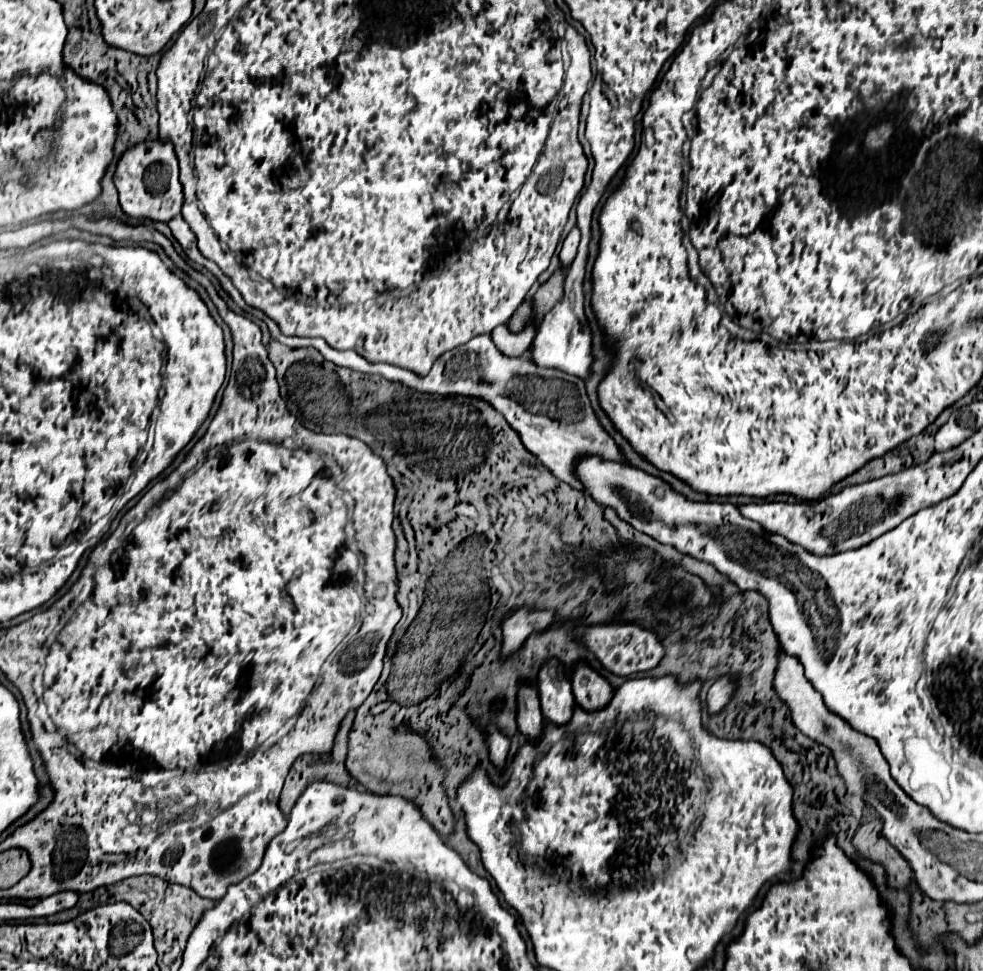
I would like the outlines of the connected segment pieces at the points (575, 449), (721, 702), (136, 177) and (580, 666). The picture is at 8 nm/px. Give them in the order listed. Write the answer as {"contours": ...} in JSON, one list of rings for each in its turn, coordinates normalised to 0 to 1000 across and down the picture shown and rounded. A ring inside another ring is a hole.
{"contours":[[[[261,321],[261,325],[272,334],[276,348],[296,356],[296,358],[308,358],[318,356],[322,358],[333,371],[341,373],[343,377],[357,379],[361,383],[369,385],[386,385],[394,389],[396,393],[412,395],[426,404],[436,406],[471,406],[471,408],[485,408],[495,412],[499,418],[504,418],[520,437],[524,445],[528,445],[530,455],[538,465],[542,465],[561,488],[579,498],[585,505],[597,507],[589,492],[585,492],[585,476],[589,472],[597,472],[601,468],[624,474],[630,478],[638,478],[636,468],[624,453],[624,449],[611,439],[609,428],[603,424],[601,412],[595,404],[595,391],[581,387],[577,383],[565,381],[565,379],[550,379],[544,377],[540,371],[534,369],[518,369],[506,360],[497,344],[489,344],[487,348],[481,348],[479,352],[465,356],[457,363],[453,363],[438,379],[434,387],[424,387],[416,381],[398,377],[398,375],[379,375],[371,371],[367,365],[361,365],[361,360],[341,360],[337,358],[329,348],[306,348],[306,346],[290,346],[282,334],[272,327],[268,321]],[[455,381],[455,387],[453,387]]],[[[736,696],[731,698],[723,709],[721,709],[721,715],[719,715],[719,731],[725,735],[725,733],[731,733],[742,721],[744,721],[744,715],[746,715],[748,706],[744,704],[744,698],[742,696]]],[[[148,146],[129,154],[119,169],[115,187],[121,196],[121,208],[129,222],[152,225],[156,229],[172,229],[184,220],[186,196],[182,187],[182,167],[172,146]]],[[[589,680],[585,684],[581,704],[585,723],[595,731],[609,731],[624,717],[624,706],[609,692],[605,692],[595,680]]]]}

